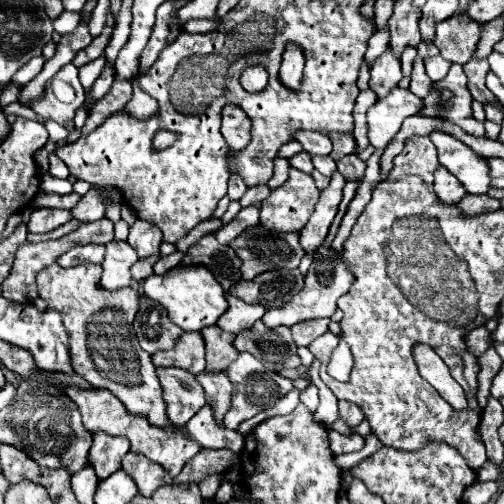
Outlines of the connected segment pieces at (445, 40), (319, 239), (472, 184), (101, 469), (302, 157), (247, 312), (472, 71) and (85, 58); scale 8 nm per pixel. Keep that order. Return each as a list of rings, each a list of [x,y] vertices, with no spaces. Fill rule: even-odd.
[[[452,16],[436,26],[434,44],[440,48],[446,60],[464,66],[476,50],[480,30],[482,26],[468,16]]]
[[[336,170],[330,176],[330,184],[320,192],[320,200],[308,218],[308,224],[300,232],[300,244],[308,254],[312,254],[326,238],[328,228],[338,212],[338,204],[342,200],[342,188],[346,184],[346,178]]]
[[[432,132],[430,140],[438,150],[438,162],[454,174],[468,194],[486,194],[490,188],[490,174],[486,158],[472,152],[454,136]]]
[[[96,432],[94,434],[94,444],[90,450],[90,462],[92,468],[96,470],[96,476],[108,478],[110,474],[120,470],[122,456],[130,450],[130,444],[124,436],[108,436],[106,432]]]
[[[300,152],[300,154],[292,156],[292,158],[288,158],[288,162],[290,162],[296,170],[306,172],[306,174],[310,174],[310,172],[314,170],[314,166],[312,166],[312,158],[308,156],[308,152]]]
[[[226,294],[226,300],[228,300],[230,308],[228,308],[228,310],[220,316],[220,320],[218,320],[218,326],[220,326],[224,332],[240,334],[242,330],[252,328],[252,324],[254,324],[256,320],[260,320],[260,318],[264,316],[264,312],[266,312],[264,306],[240,302],[240,298],[230,296],[230,294]]]
[[[472,58],[464,66],[464,72],[468,76],[468,88],[470,88],[476,102],[480,102],[480,104],[498,104],[496,96],[492,96],[492,92],[486,88],[486,82],[484,82],[486,74],[490,72],[490,66],[488,66],[486,60]]]
[[[108,8],[108,12],[106,12],[106,26],[104,26],[102,34],[100,34],[98,38],[94,38],[88,48],[80,50],[80,52],[76,54],[76,58],[72,60],[72,64],[74,64],[76,68],[80,68],[80,66],[84,66],[84,64],[88,64],[88,62],[104,56],[104,48],[108,46],[108,40],[110,40],[112,32],[114,32],[114,22],[116,22],[116,20],[114,20],[114,16],[112,16],[112,10]]]

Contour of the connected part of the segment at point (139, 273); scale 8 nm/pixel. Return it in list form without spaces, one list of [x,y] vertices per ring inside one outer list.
[[[148,256],[148,258],[140,258],[132,268],[130,268],[130,272],[132,272],[132,278],[134,280],[146,280],[150,274],[152,274],[152,266],[154,266],[154,262],[158,260],[158,256]]]

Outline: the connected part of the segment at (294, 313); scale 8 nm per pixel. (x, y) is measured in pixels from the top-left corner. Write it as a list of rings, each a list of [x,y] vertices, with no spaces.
[[[320,246],[308,268],[304,288],[296,296],[292,296],[292,300],[288,304],[284,304],[284,308],[268,310],[262,320],[264,320],[264,324],[268,324],[268,328],[278,328],[278,326],[290,328],[296,322],[304,322],[304,320],[312,320],[312,318],[328,318],[336,310],[336,300],[350,290],[352,278],[354,276],[350,274],[350,268],[342,262],[342,258],[332,248]]]

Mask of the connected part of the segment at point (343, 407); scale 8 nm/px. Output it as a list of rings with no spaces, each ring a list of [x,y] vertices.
[[[340,400],[340,418],[352,428],[352,426],[362,422],[362,410],[356,404],[352,404],[352,402]]]

